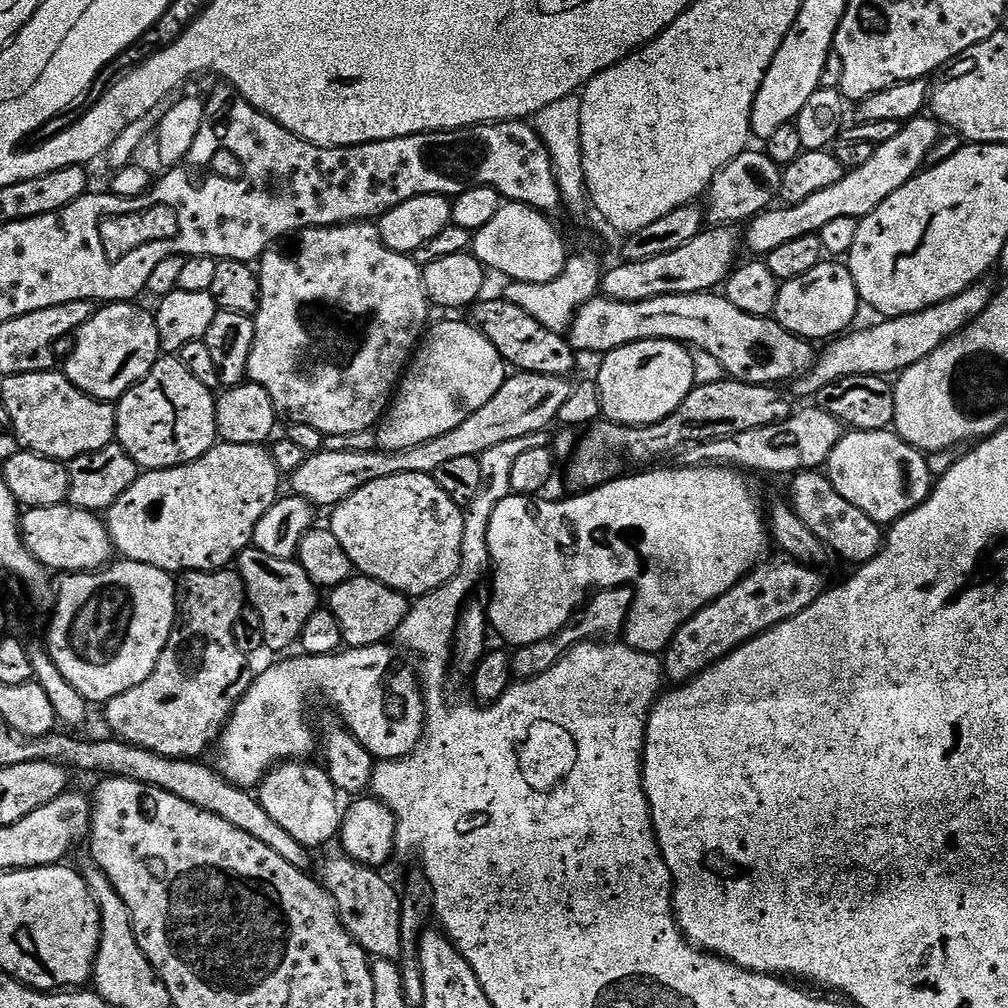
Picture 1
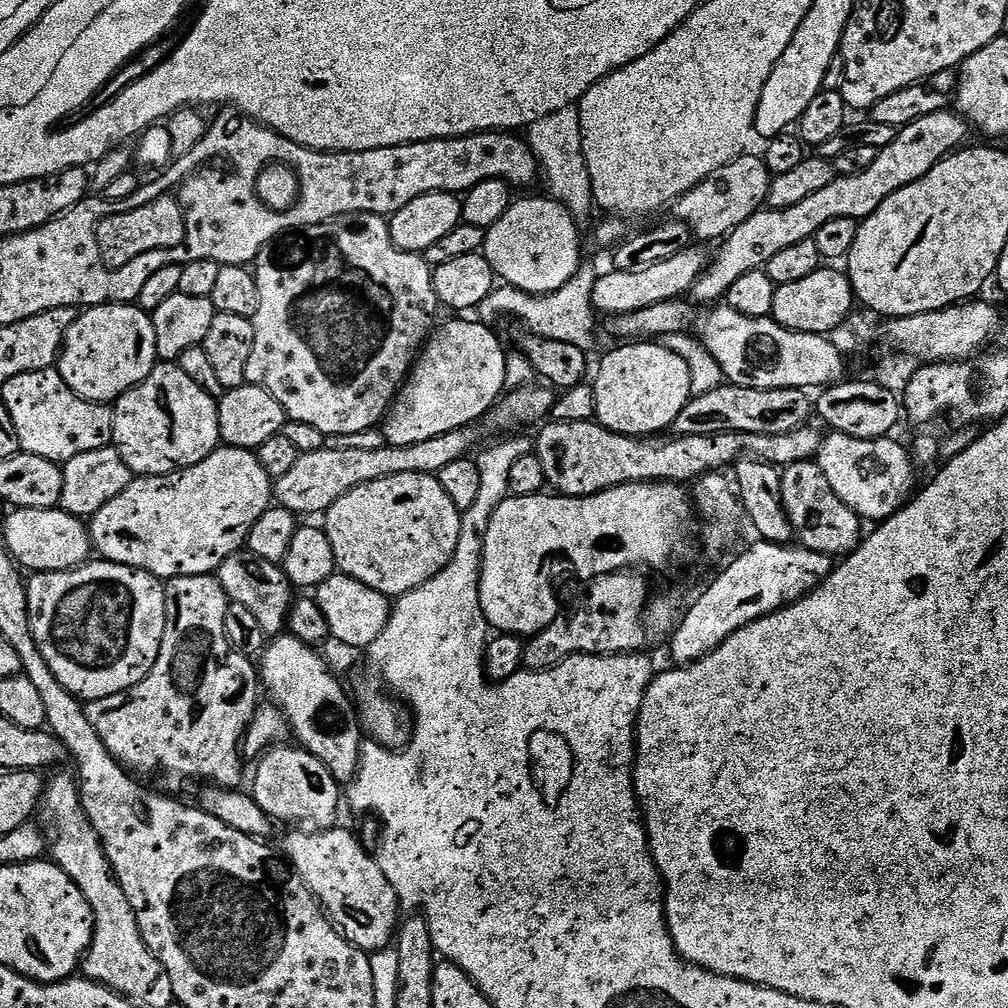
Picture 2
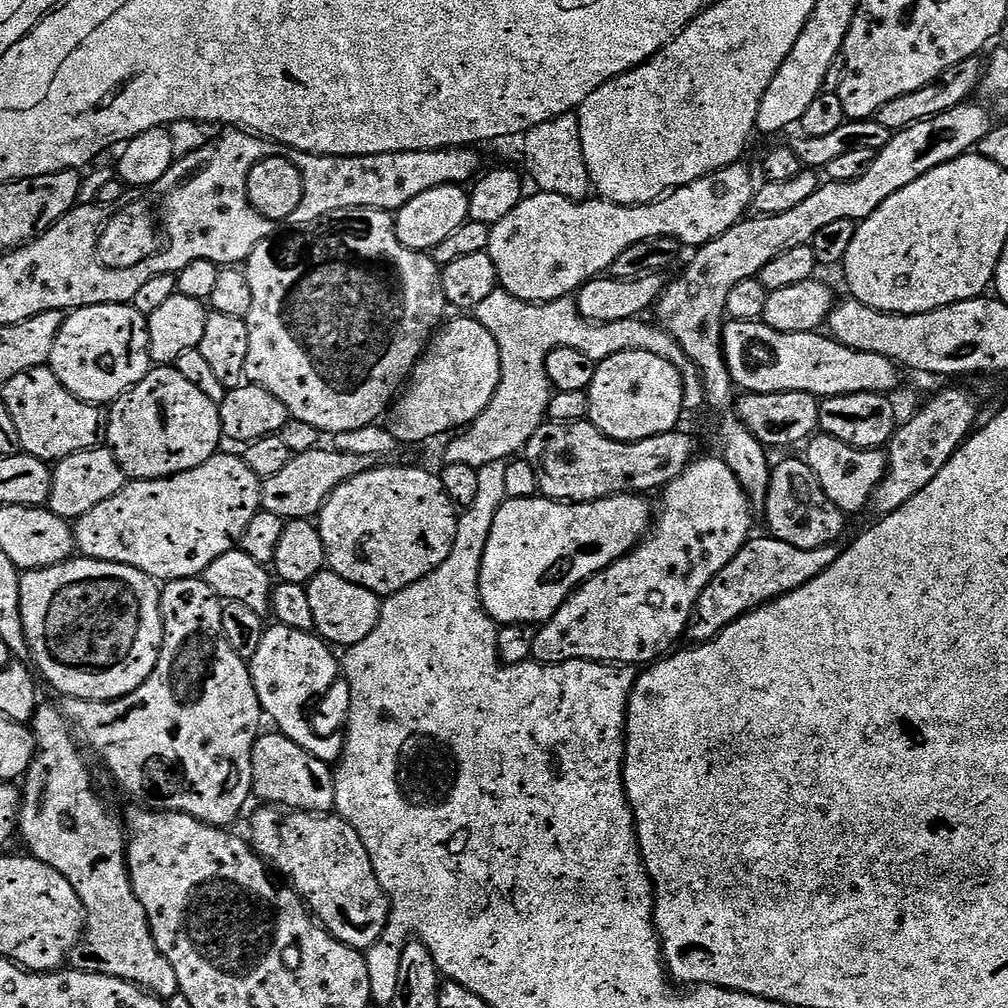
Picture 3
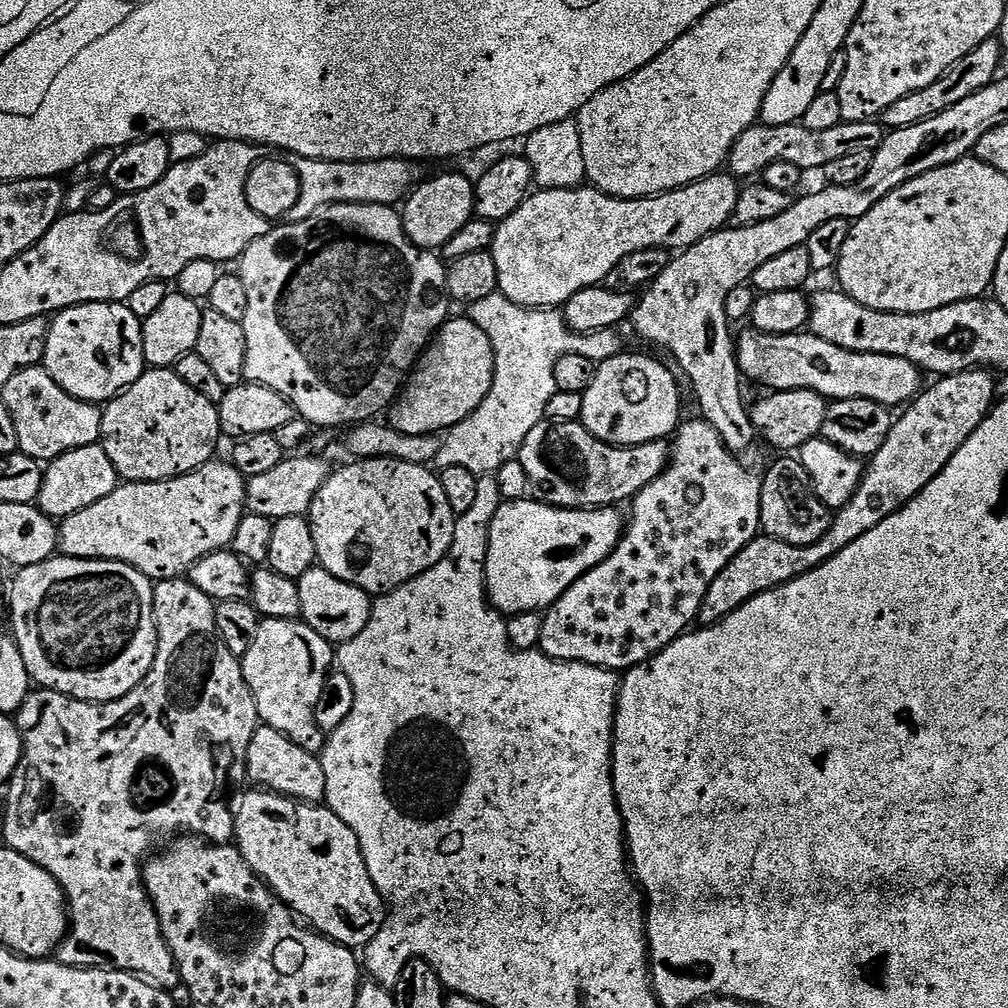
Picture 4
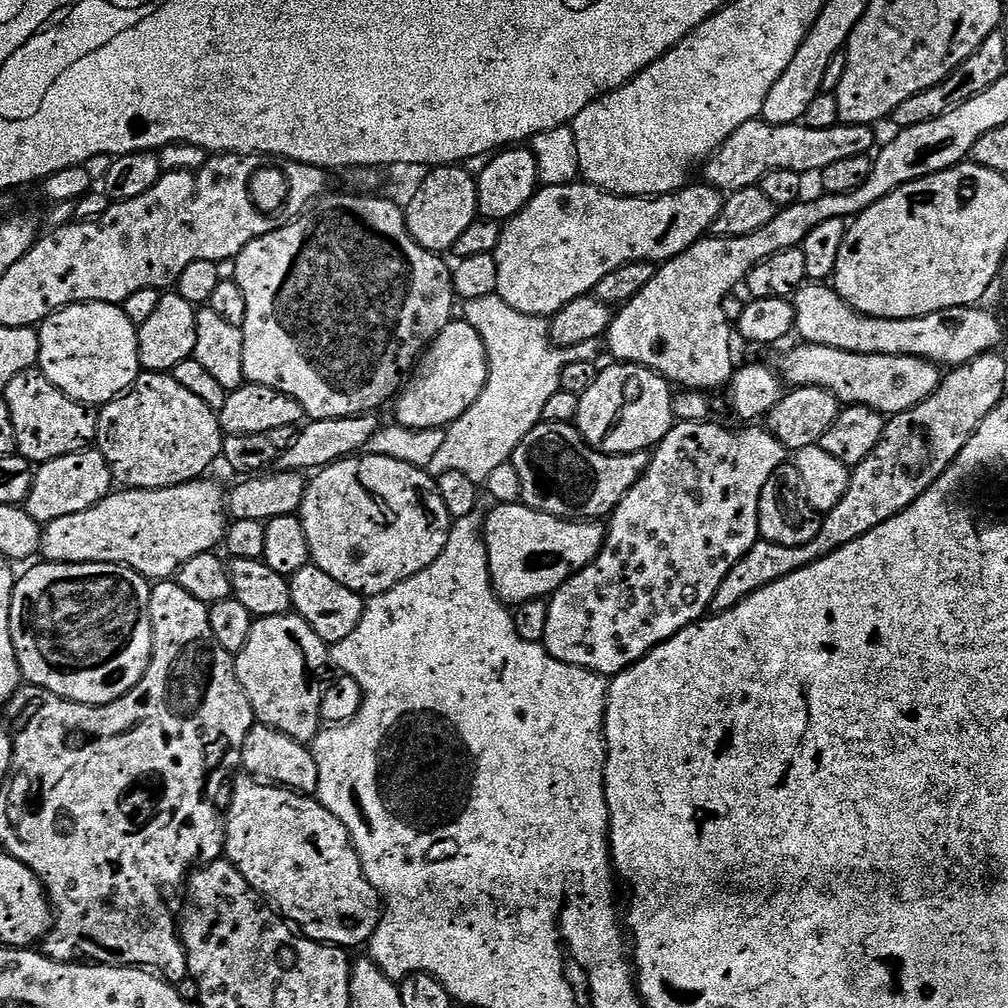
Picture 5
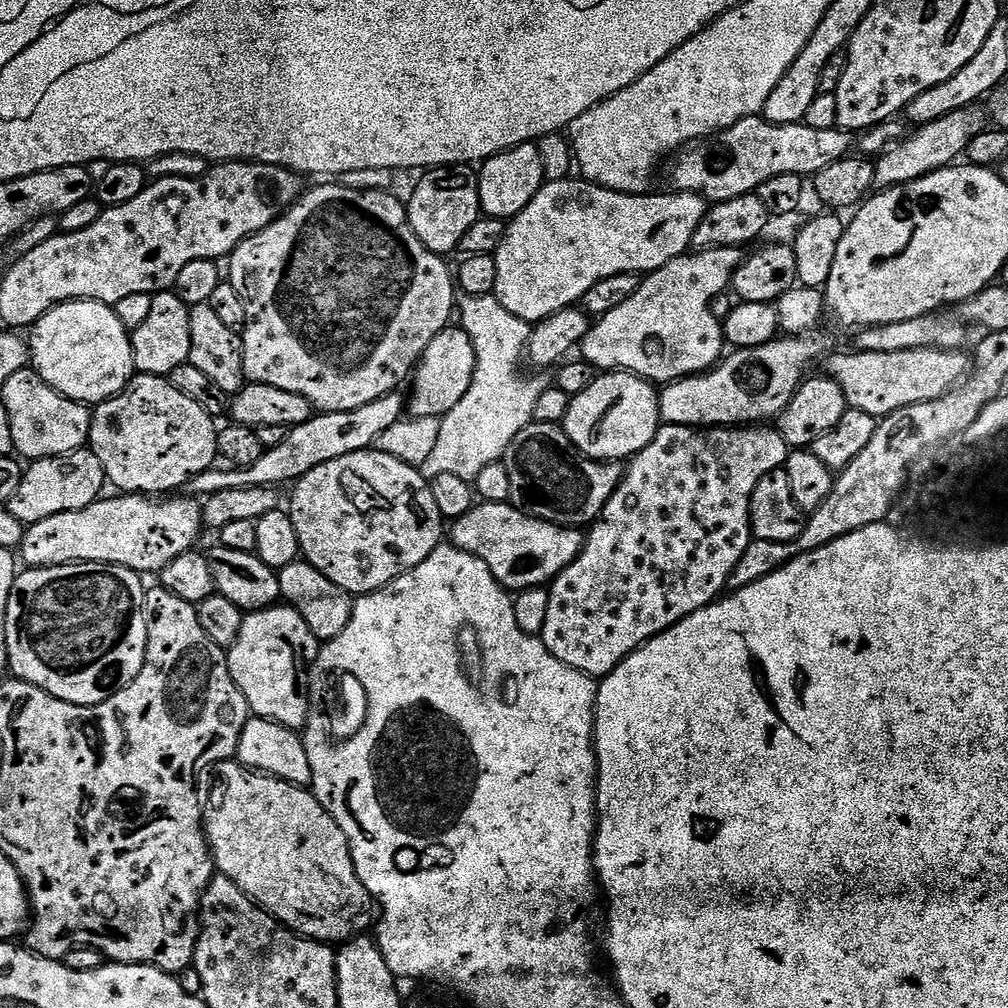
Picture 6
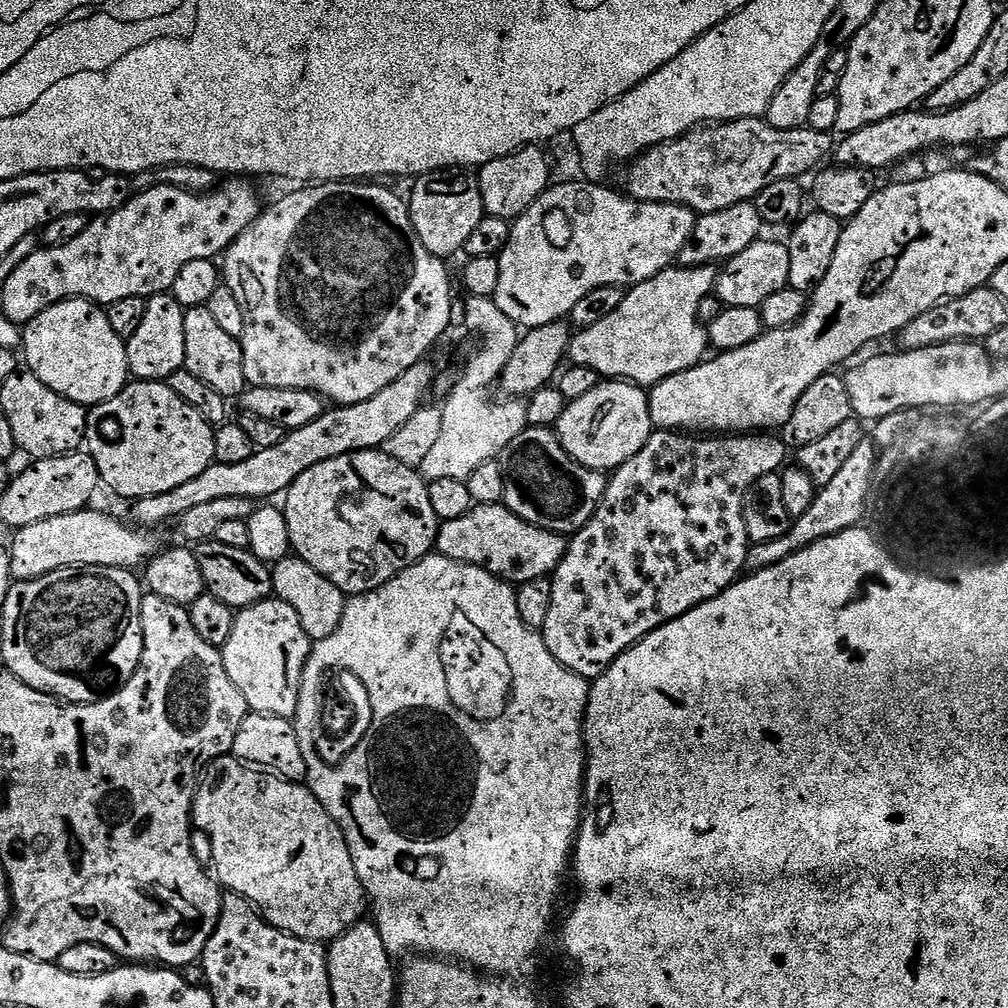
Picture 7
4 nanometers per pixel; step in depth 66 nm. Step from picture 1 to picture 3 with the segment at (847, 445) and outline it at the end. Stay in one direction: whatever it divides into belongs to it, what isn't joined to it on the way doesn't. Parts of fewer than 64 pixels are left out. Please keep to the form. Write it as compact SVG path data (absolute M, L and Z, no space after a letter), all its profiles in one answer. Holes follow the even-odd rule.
M816 434L807 441L806 459L810 470L818 478L822 490L826 490L826 498L834 502L845 514L860 512L869 507L872 491L878 487L888 473L888 457L878 448L855 448L846 446L846 442L838 442L838 438Z

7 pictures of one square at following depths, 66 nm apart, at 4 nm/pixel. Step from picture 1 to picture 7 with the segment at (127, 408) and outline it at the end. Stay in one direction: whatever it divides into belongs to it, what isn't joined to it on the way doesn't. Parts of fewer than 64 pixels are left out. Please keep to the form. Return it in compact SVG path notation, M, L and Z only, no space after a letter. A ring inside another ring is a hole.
M136 380L135 382L129 382L114 398L95 405L88 413L88 425L84 435L86 451L88 455L94 458L94 462L98 466L103 487L105 489L108 487L110 491L117 492L120 496L125 496L128 502L135 502L154 494L166 494L166 490L175 490L176 487L190 482L190 478L198 478L198 474L202 474L202 470L210 467L216 459L214 454L215 437L216 433L213 425L208 424L206 418L202 418L202 414L198 414L198 410L194 410L194 406L182 402L182 398L178 398L178 394L174 394L174 390L170 390L167 383L158 380Z

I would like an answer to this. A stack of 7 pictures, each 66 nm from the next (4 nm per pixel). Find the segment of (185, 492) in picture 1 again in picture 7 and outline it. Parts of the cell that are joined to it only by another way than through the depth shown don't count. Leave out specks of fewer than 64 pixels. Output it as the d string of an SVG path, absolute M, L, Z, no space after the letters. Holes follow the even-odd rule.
M92 511L58 514L54 518L46 518L42 522L15 529L13 536L16 537L10 543L13 581L33 580L63 568L106 566L136 570L156 555L158 545L151 531L131 523L123 524L104 512Z

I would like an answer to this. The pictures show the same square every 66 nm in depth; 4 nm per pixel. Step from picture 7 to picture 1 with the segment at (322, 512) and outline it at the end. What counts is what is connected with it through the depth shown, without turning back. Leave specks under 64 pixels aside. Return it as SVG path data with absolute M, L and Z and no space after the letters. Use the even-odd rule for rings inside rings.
M394 474L394 478L378 478L378 482L362 486L341 504L335 505L330 515L334 538L338 538L342 550L346 550L346 558L350 558L353 569L359 575L382 582L395 592L402 592L409 598L419 598L450 582L460 572L466 516L461 505L454 503L446 490L438 486L435 475Z

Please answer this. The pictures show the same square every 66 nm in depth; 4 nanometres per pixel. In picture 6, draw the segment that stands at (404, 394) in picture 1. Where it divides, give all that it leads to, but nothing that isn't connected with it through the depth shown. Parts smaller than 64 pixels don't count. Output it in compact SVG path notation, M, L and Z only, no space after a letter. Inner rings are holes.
M461 327L443 328L426 346L419 364L414 369L411 377L412 397L406 400L406 408L413 417L443 418L447 412L454 410L462 398L466 398L466 392L470 390L470 382L474 382L474 370L476 369L476 351L474 342L464 333Z

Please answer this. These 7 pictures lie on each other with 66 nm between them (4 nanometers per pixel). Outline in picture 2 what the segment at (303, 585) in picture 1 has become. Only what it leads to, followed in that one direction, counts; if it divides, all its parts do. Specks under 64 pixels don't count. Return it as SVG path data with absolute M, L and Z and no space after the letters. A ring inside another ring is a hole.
M241 550L230 554L230 558L222 562L218 569L218 579L231 601L246 606L246 610L257 616L265 637L275 638L287 629L288 613L294 603L294 585L280 564L258 558L258 554L253 552Z

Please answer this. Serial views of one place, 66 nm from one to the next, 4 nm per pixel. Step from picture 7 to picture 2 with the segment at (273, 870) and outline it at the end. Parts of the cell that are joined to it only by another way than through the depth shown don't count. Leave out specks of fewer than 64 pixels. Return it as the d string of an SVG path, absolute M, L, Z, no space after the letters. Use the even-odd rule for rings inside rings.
M340 827L289 831L283 855L350 943L369 954L381 952L393 943L402 920L402 905L375 855L360 845L354 833Z

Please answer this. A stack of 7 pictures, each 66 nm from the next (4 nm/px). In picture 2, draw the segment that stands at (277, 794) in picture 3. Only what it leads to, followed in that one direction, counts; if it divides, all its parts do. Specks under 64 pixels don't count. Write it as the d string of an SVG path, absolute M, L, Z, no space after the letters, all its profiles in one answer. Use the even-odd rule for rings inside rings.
M273 746L255 761L256 773L252 776L251 796L273 821L285 820L286 823L292 824L288 826L303 826L308 830L333 827L337 823L336 811L339 810L340 804L342 808L342 785L334 778L334 774L330 774L330 770L326 770L326 766L322 766L322 762L318 762L318 758L314 758L314 754L310 754L306 748L284 747L288 746Z

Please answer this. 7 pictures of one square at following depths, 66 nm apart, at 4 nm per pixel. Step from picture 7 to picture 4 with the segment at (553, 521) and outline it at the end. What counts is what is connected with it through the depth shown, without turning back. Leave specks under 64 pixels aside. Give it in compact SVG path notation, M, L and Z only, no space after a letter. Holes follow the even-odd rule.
M545 418L526 434L518 459L530 478L531 499L555 508L610 508L631 501L668 469L670 444L668 440L638 446L607 444L579 422L556 424Z

